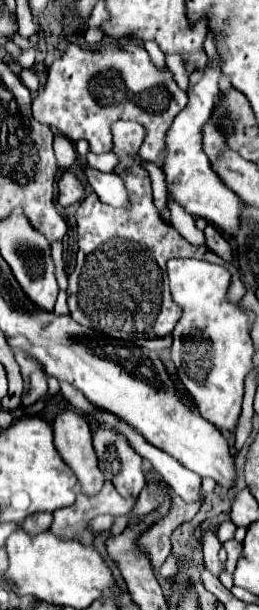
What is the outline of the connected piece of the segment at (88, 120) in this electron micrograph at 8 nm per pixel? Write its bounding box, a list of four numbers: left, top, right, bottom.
[32,43,186,159]

